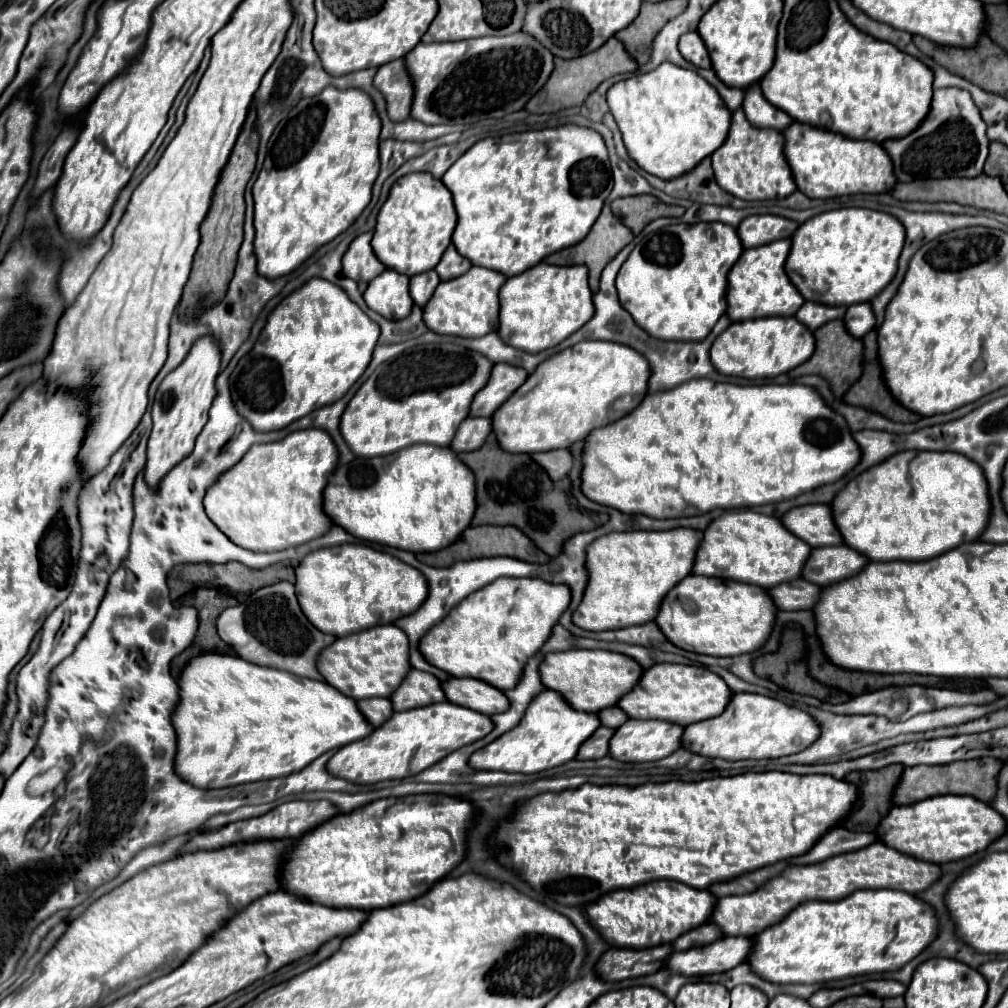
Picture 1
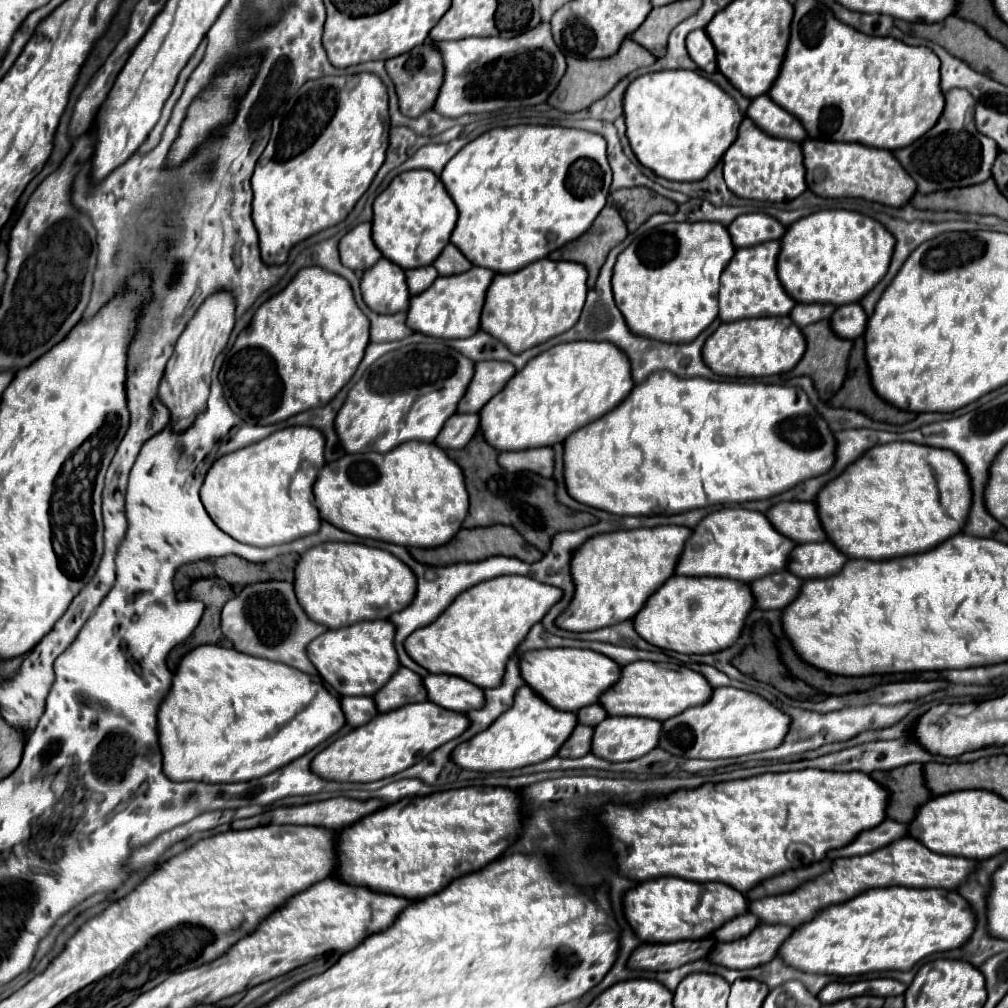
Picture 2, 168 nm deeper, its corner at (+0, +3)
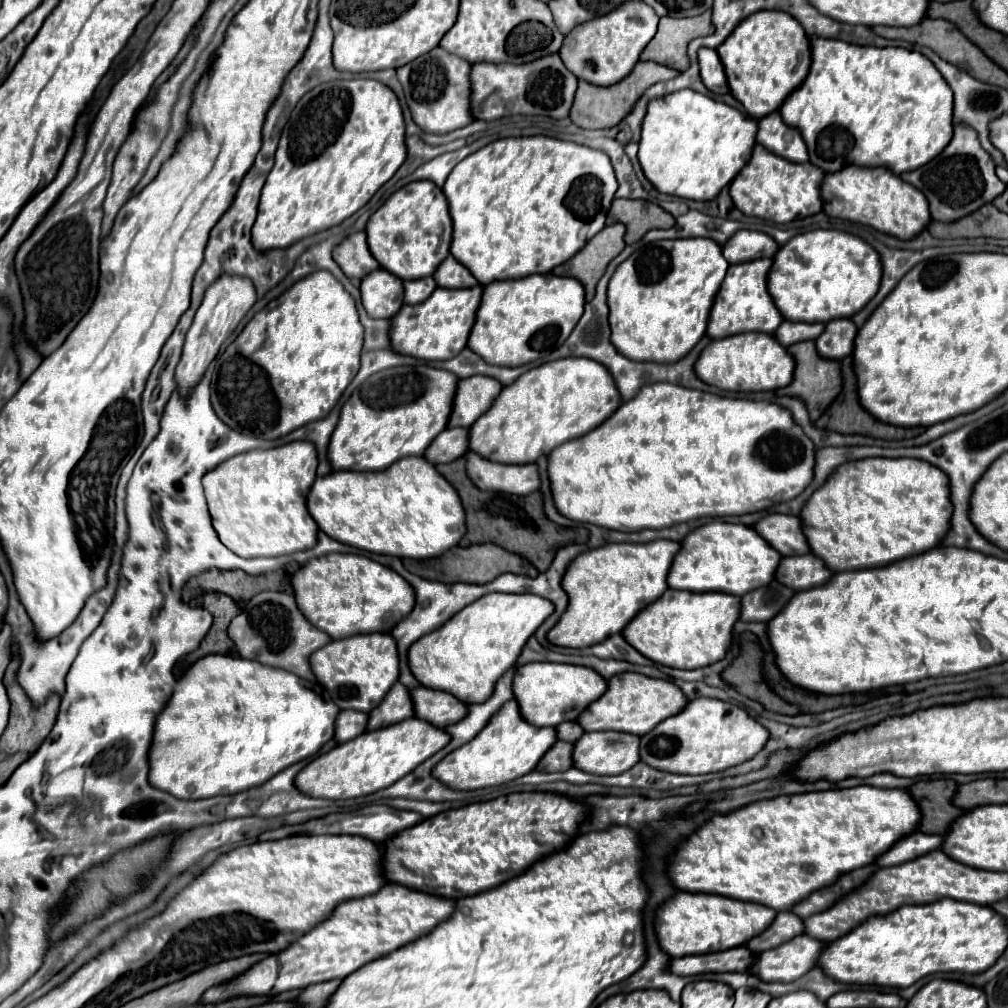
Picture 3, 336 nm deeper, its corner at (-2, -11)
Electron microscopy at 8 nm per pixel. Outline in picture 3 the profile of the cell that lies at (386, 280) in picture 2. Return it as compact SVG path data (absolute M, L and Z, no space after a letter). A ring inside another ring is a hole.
M386 269L372 271L360 283L362 305L374 319L392 319L404 305L402 279Z

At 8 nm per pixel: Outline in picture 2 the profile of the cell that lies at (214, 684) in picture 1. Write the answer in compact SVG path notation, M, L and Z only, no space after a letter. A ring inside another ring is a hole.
M200 645L186 655L186 665L184 665L184 659L180 661L178 671L172 681L172 687L170 687L170 691L158 711L158 741L160 741L160 751L162 751L162 769L164 769L164 775L172 781L236 783L236 781L258 779L258 777L264 777L284 765L288 765L290 761L298 759L300 755L308 753L310 749L314 749L316 745L326 741L330 735L334 735L344 723L346 723L346 719L344 719L344 713L340 707L340 695L320 677L312 677L300 669L292 669L290 665L268 661L262 657L252 657L252 655L240 653L236 649L226 649L226 647L218 647L218 645Z

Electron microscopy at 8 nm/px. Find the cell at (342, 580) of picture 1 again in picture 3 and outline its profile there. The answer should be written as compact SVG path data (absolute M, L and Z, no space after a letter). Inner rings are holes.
M328 553L308 561L294 577L292 587L298 609L332 639L358 633L386 631L414 609L414 589L396 571L362 555Z

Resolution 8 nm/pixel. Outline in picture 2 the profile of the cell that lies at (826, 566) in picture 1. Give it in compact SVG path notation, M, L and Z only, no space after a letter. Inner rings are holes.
M804 543L792 549L792 557L788 557L786 569L796 573L800 579L814 579L814 577L828 577L842 569L846 563L846 555L842 555L832 543Z

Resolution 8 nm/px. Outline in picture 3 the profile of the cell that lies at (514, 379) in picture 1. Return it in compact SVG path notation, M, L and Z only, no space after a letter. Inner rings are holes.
M474 375L470 379L460 379L448 427L472 427L474 421L492 407L500 391L502 383L490 379L488 375Z

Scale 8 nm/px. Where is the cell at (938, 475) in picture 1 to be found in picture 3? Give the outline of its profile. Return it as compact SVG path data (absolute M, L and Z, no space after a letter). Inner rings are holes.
M868 457L850 461L846 467L838 467L838 471L806 501L800 519L806 539L810 539L812 553L838 573L884 567L938 547L950 529L952 513L954 505L950 499L950 481L944 471L920 459Z

